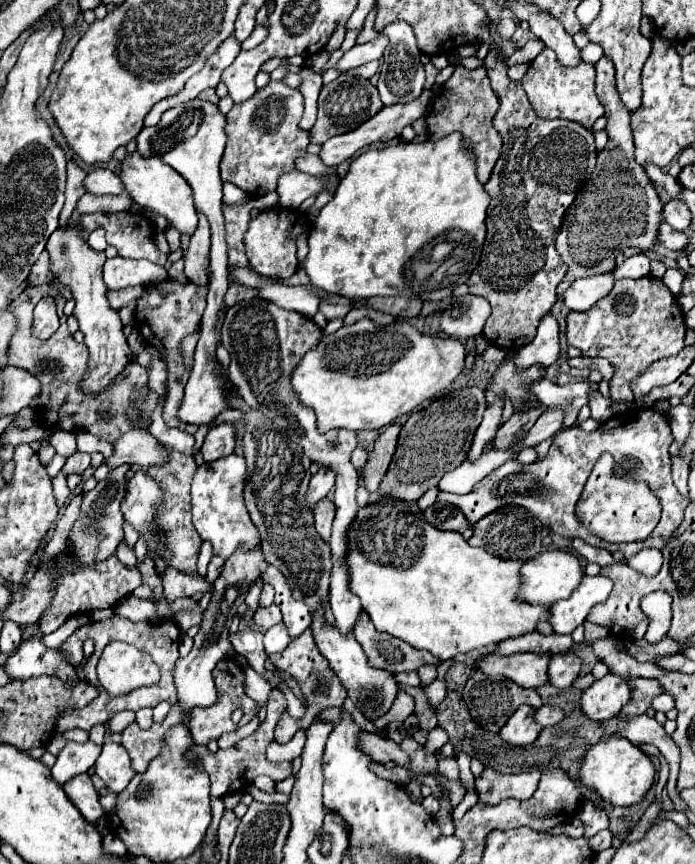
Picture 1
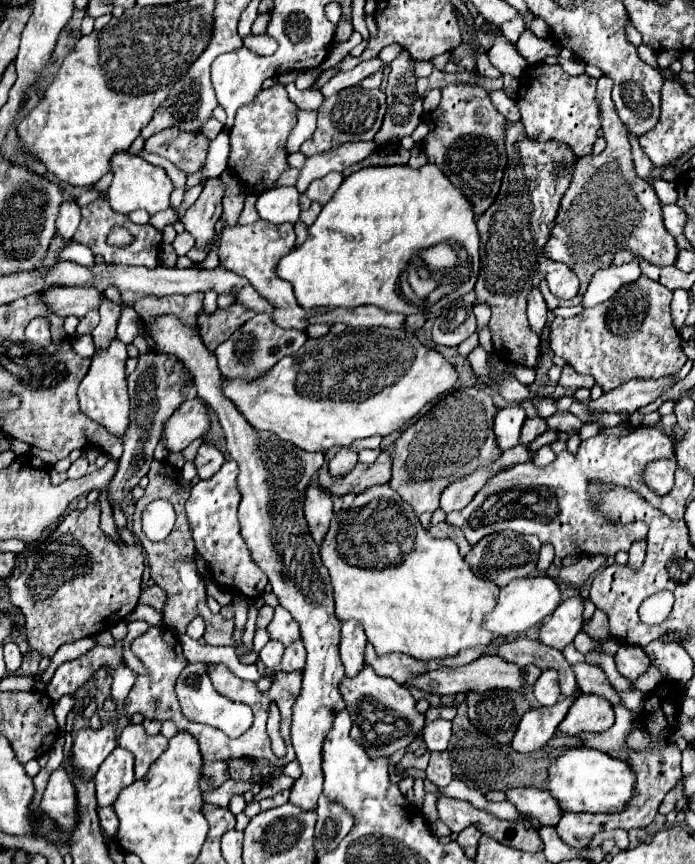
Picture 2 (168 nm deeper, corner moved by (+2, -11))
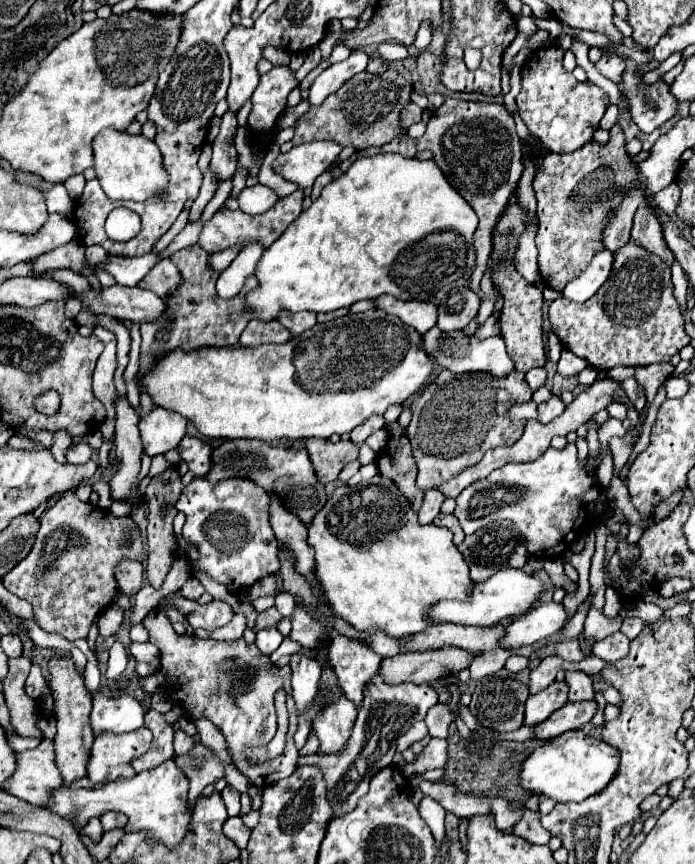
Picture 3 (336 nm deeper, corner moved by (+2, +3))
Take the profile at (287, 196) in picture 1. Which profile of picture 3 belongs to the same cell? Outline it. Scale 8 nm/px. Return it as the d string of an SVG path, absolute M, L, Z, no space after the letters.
M255 184L255 186L243 188L237 200L239 200L239 208L243 212L247 212L247 214L263 214L263 212L267 212L269 208L275 206L279 196L269 186Z

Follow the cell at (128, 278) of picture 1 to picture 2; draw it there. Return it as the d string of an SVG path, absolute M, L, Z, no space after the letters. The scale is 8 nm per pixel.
M69 240L61 252L57 254L57 260L71 260L71 262L77 262L77 264L83 264L83 266L93 266L93 252L89 248L85 248L83 244L75 242L75 240Z

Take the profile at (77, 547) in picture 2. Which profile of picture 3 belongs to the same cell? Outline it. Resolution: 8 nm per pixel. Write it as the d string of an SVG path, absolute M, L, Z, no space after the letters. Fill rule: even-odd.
M69 490L45 510L31 552L9 574L5 574L3 584L9 592L33 606L35 622L41 630L45 630L47 634L61 634L69 642L75 642L79 638L87 638L99 610L113 604L113 594L117 594L119 590L115 580L117 564L125 558L143 562L143 548L143 536L131 518L117 518L107 510L91 506L89 502L81 502L75 492ZM43 558L51 558L51 564L47 564Z

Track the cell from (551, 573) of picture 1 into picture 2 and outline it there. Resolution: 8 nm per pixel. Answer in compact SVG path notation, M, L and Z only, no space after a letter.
M535 576L535 578L517 578L517 580L511 580L507 586L501 588L493 612L489 612L485 616L485 620L483 620L483 628L489 630L489 632L493 632L495 636L501 636L501 638L519 636L521 632L533 628L545 616L549 616L559 606L559 602L561 602L559 586L549 576Z

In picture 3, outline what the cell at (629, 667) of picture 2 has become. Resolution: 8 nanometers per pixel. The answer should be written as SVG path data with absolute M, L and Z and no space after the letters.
M615 632L613 636L607 636L601 642L593 644L593 654L605 662L619 662L629 654L629 638L621 632Z

